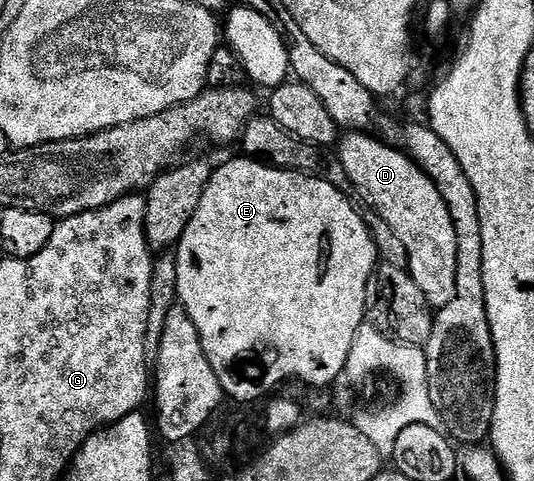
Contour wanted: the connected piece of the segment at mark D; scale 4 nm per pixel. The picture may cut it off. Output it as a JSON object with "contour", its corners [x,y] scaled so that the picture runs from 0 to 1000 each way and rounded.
{"contour":[[[685,272],[650,274],[631,304],[631,333],[640,337],[661,399],[670,399],[693,424],[687,428],[742,480],[742,497],[757,505],[768,578],[794,605],[807,642],[818,647],[854,609],[854,472],[846,472],[846,447],[839,447],[809,372],[770,326],[693,283],[700,281]]]}

